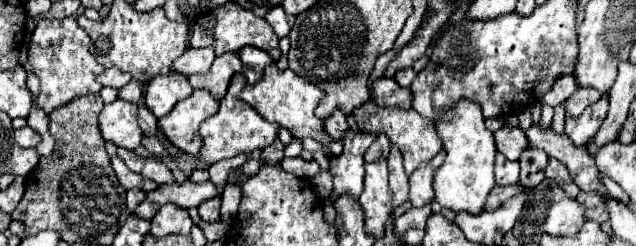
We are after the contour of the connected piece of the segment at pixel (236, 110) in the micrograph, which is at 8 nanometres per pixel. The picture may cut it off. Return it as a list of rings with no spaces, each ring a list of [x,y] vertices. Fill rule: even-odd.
[[[234,75],[232,81],[230,81],[226,97],[220,101],[220,111],[200,125],[200,135],[204,137],[204,145],[202,145],[202,151],[198,153],[198,157],[202,161],[206,161],[208,165],[212,165],[220,159],[234,157],[238,153],[264,149],[264,147],[268,147],[270,143],[274,143],[278,139],[280,125],[266,121],[256,109],[250,109],[248,103],[244,103],[240,99],[240,91],[244,87],[246,87],[246,77],[244,75]]]

